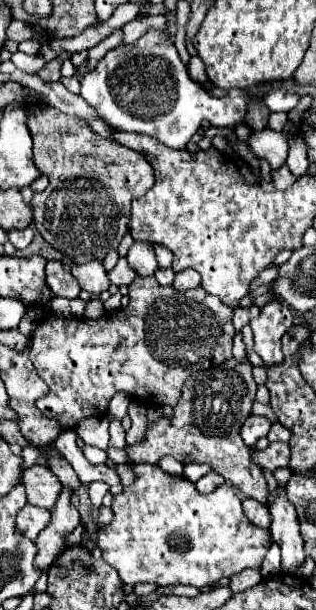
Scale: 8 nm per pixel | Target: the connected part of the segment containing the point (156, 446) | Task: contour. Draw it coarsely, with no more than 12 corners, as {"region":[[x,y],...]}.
{"region":[[228,359],[190,375],[130,463],[206,463],[270,505],[240,427],[256,387]]}

